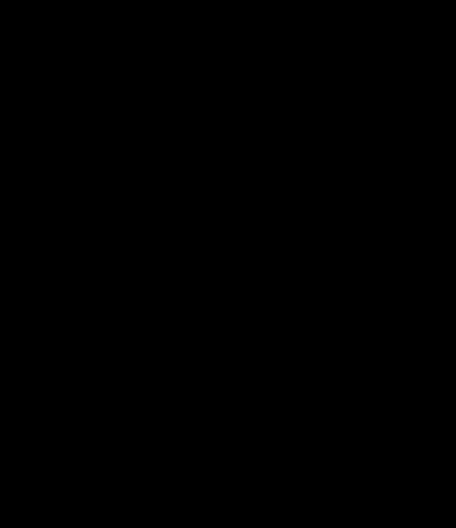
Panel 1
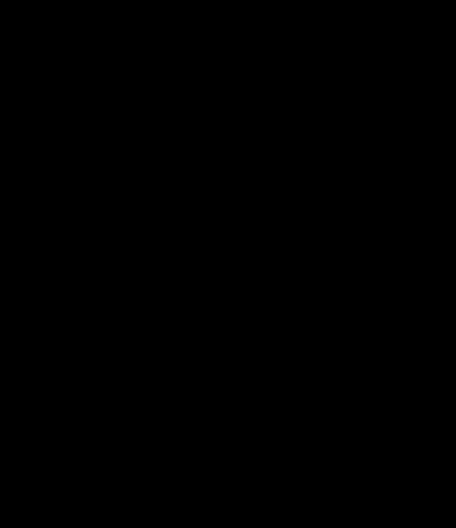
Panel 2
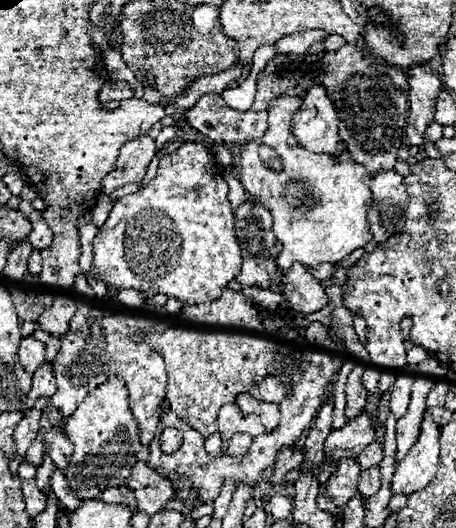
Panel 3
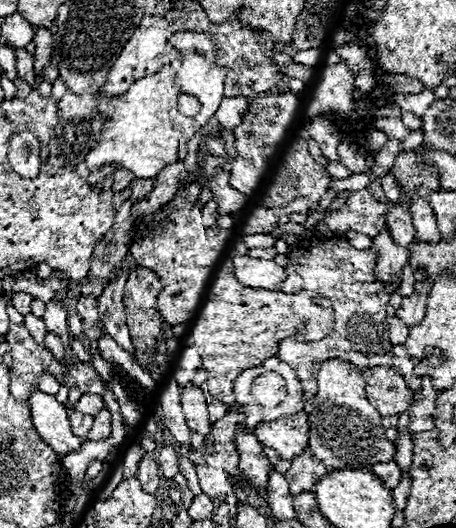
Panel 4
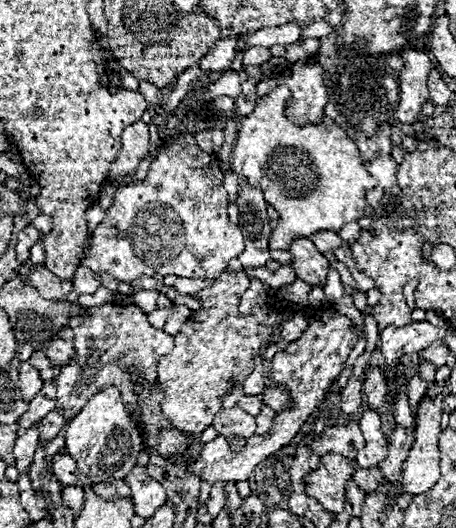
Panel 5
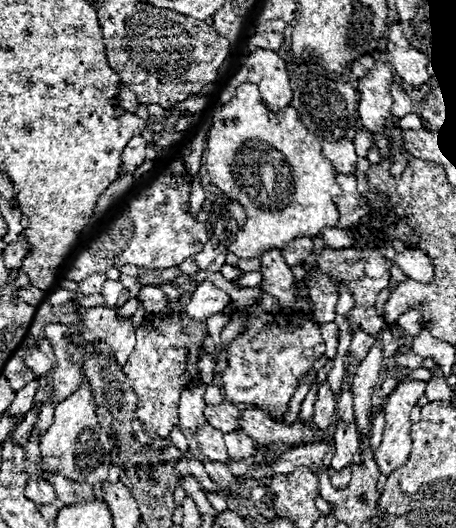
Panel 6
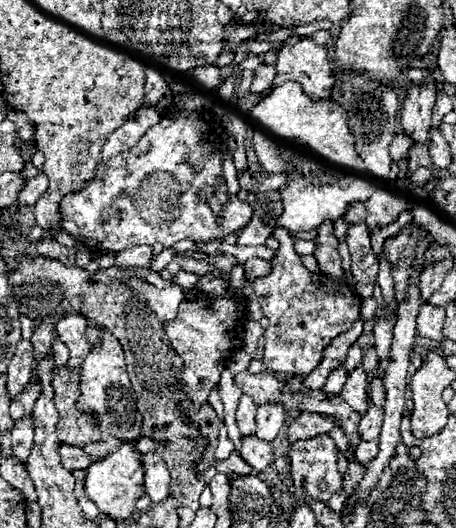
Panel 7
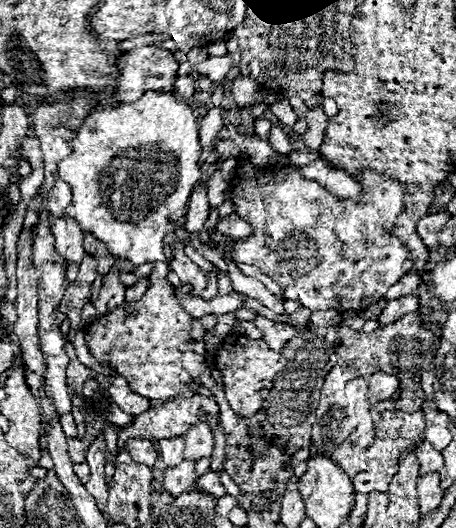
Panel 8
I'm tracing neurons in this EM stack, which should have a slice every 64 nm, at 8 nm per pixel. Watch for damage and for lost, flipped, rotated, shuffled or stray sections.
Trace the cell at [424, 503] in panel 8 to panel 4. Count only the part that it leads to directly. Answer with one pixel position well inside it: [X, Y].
[399, 359]

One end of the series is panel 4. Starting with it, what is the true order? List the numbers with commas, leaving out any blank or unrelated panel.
4, 3, 5, 6, 7, 8

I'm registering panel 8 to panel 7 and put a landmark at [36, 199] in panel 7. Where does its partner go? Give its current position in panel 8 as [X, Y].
[428, 250]

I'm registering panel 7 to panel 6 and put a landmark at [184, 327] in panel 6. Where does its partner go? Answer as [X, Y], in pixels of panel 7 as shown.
[236, 299]

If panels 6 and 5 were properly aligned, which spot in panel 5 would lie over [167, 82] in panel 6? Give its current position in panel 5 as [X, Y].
[158, 54]

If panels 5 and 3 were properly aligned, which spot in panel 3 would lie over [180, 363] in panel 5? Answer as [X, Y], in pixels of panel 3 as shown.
[189, 344]

